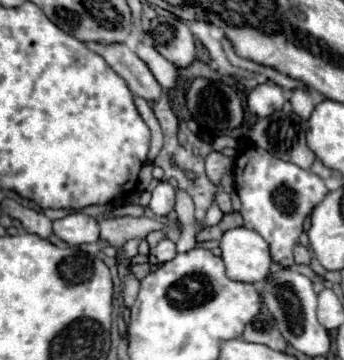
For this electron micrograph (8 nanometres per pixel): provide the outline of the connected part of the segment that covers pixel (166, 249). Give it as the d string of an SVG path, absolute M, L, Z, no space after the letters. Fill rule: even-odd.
M168 238L160 240L158 246L154 248L154 256L156 256L156 260L158 260L160 264L172 260L172 258L176 256L176 244L174 244L172 240L168 240Z

